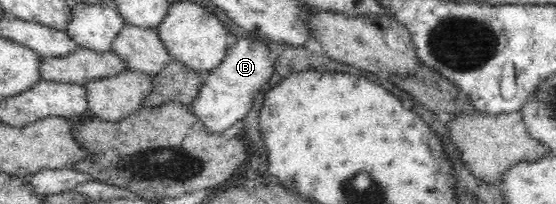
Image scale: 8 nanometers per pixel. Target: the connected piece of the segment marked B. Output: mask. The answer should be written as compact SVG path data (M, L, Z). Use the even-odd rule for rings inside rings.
M252 35L239 37L235 44L228 46L221 62L203 75L202 85L188 107L203 129L212 134L223 134L247 114L253 95L267 82L272 72L273 57L269 54L269 48Z

